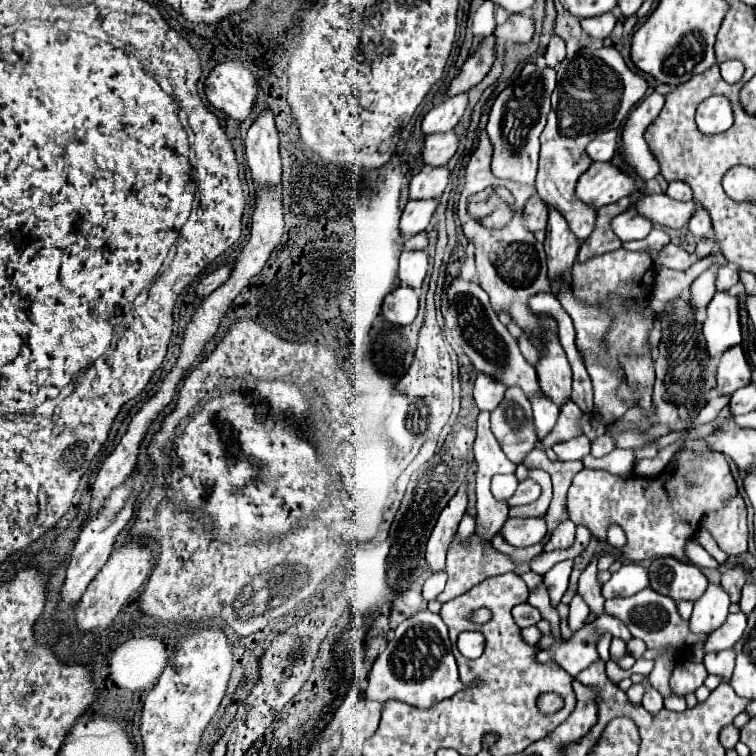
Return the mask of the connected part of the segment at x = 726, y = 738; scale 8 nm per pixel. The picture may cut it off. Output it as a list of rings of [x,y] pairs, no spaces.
[[[728,725],[720,731],[720,743],[724,747],[734,747],[738,743],[738,737],[740,737],[740,731],[734,725]]]

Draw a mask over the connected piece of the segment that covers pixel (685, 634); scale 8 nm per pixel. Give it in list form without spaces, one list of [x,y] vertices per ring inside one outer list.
[[[646,587],[644,591],[640,591],[632,597],[626,597],[626,599],[608,599],[606,605],[604,605],[604,613],[620,619],[630,629],[632,637],[642,639],[646,643],[646,647],[660,649],[660,647],[672,645],[672,647],[678,647],[678,649],[686,649],[686,647],[690,649],[694,643],[708,639],[706,635],[690,633],[688,621],[680,619],[678,611],[676,611],[676,603],[670,597],[664,597],[656,591],[652,591],[650,587]]]

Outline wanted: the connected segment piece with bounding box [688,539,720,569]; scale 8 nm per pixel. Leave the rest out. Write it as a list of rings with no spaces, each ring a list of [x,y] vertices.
[[[692,539],[692,541],[688,543],[688,557],[690,557],[690,561],[692,561],[696,567],[700,567],[700,569],[702,569],[702,567],[706,567],[706,569],[720,569],[718,561],[716,561],[714,557],[710,557],[708,551],[702,549],[696,539]]]

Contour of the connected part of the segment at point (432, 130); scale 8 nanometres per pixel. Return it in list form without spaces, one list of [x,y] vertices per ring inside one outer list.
[[[464,93],[456,95],[456,97],[450,97],[444,103],[436,105],[424,117],[424,121],[422,121],[422,133],[424,135],[436,135],[436,133],[452,131],[456,127],[456,123],[460,121],[466,105],[468,105],[468,97]]]

